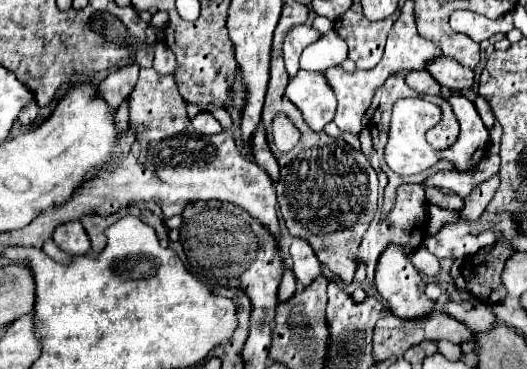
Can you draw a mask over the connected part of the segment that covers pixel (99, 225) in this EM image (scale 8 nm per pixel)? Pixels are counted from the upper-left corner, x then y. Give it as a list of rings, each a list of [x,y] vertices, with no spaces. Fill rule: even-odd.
[[[124,207],[124,209],[120,209],[120,211],[112,213],[112,215],[106,215],[106,217],[102,217],[98,213],[90,213],[88,217],[82,217],[80,219],[80,223],[84,225],[84,229],[86,229],[88,237],[90,237],[92,253],[98,255],[104,249],[104,241],[106,241],[104,229],[110,227],[110,225],[114,225],[118,219],[122,219],[126,215],[138,215],[138,209],[136,207]]]

